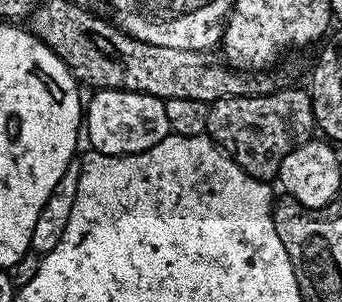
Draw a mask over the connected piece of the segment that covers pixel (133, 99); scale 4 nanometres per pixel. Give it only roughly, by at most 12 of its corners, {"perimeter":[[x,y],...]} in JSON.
{"perimeter":[[103,88],[83,132],[105,156],[151,150],[171,135],[165,101]]}

